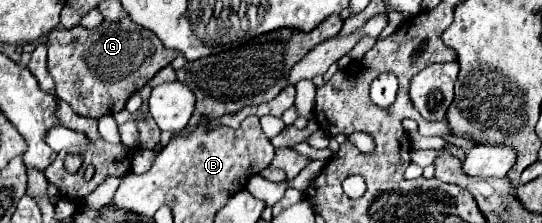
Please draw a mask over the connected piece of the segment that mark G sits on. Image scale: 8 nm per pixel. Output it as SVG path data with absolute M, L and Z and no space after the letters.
M130 18L102 22L94 30L82 26L70 30L52 30L46 40L48 72L56 82L58 96L80 116L102 118L120 112L128 98L148 84L158 70L168 66L178 52L164 48L158 36L136 26Z

